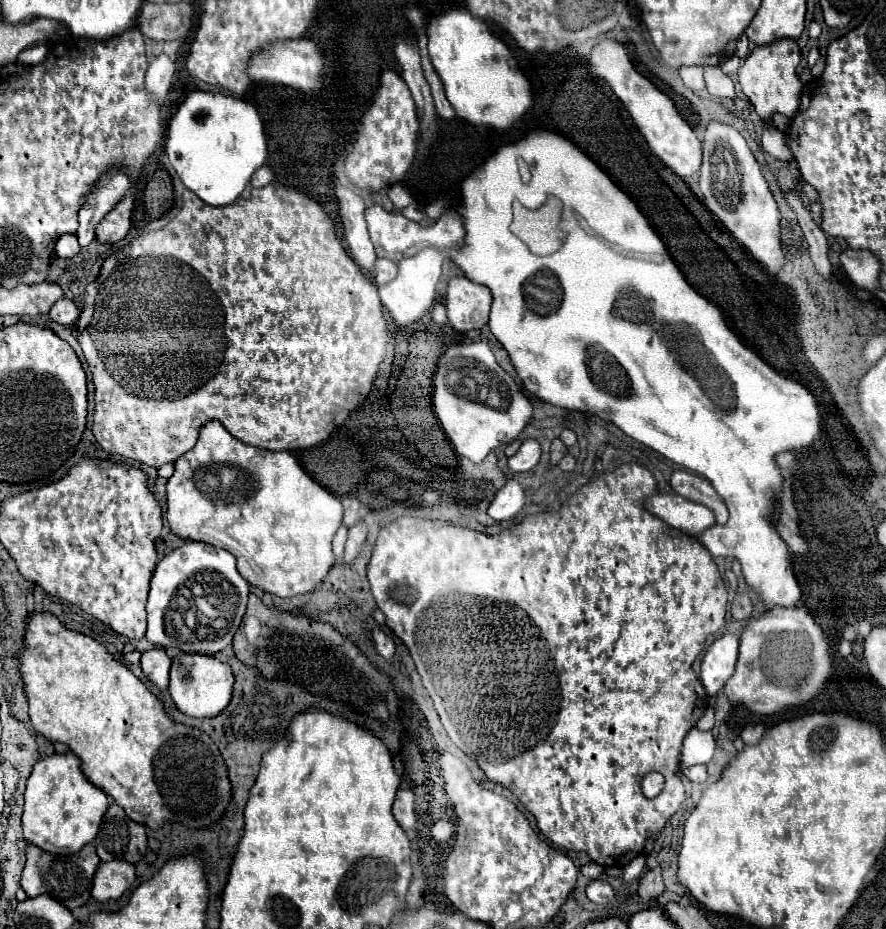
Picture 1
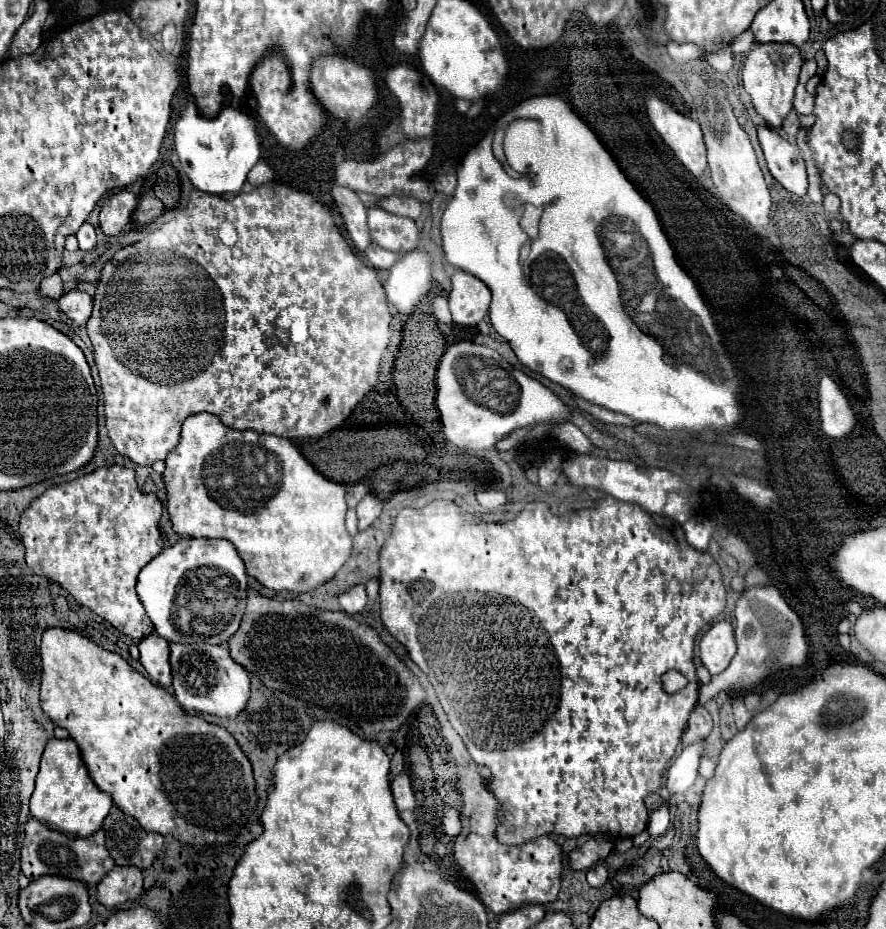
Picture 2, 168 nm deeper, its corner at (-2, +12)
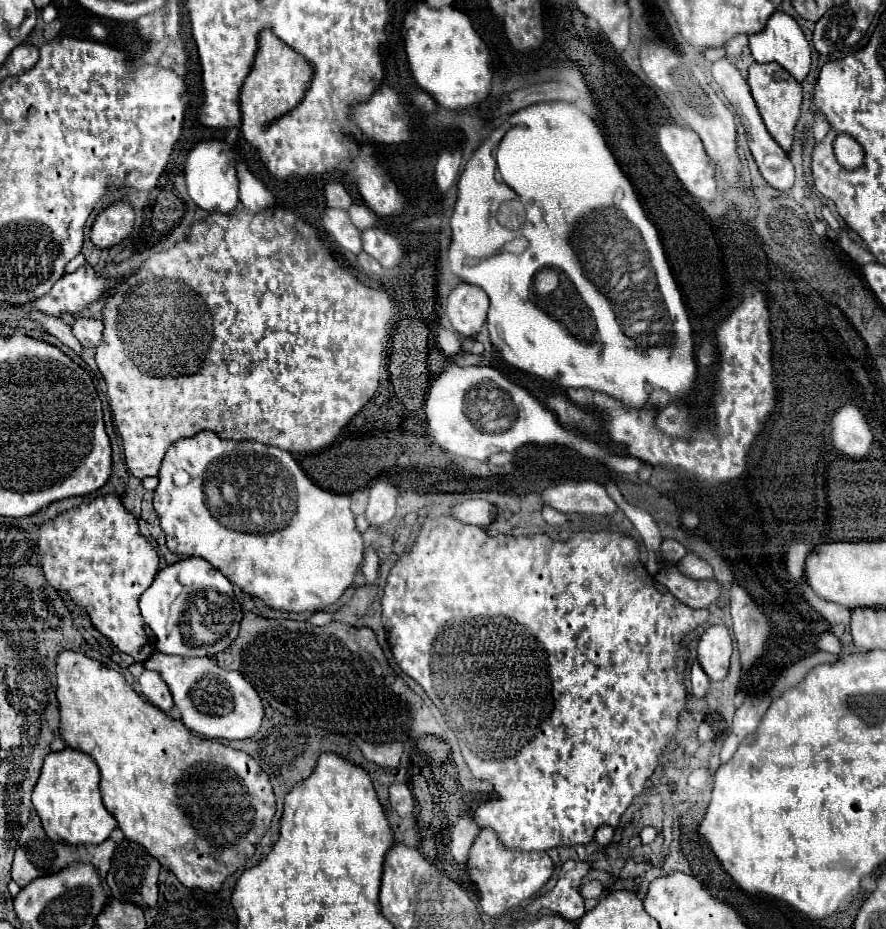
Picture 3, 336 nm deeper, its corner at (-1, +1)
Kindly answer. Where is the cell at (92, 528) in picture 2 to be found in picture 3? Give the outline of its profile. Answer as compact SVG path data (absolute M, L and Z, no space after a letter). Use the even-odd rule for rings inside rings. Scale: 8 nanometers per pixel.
M98 495L88 503L80 503L78 507L44 521L38 531L38 563L48 585L58 593L66 593L70 601L76 603L76 607L84 609L90 615L94 627L120 651L128 653L134 661L140 663L144 663L144 659L156 651L154 633L146 633L146 623L140 615L138 597L148 589L148 585L152 585L154 575L158 573L160 557L154 545L140 533L138 519L122 505L118 495Z

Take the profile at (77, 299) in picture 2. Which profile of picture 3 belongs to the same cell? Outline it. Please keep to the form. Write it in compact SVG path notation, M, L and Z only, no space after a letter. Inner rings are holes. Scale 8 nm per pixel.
M76 317L72 333L82 343L82 347L98 347L102 341L102 321Z

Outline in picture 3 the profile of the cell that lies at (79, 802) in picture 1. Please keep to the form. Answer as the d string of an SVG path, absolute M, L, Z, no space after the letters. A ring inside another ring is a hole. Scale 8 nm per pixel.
M64 749L46 755L42 775L32 793L32 805L50 839L68 845L98 845L108 839L116 827L116 819L102 805L98 781L100 771L96 763L82 751Z

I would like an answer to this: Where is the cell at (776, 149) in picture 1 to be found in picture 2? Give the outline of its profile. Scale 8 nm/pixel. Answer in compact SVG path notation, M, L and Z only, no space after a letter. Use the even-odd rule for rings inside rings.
M759 44L745 58L743 86L749 92L755 110L773 130L781 130L785 116L793 110L793 96L799 82L801 64L803 58L799 48L793 48L793 44Z

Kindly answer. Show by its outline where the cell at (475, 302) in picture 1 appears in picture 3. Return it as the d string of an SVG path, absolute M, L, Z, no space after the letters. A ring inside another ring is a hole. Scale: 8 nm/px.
M468 283L456 285L448 295L448 319L456 333L462 337L478 335L488 313L488 295Z

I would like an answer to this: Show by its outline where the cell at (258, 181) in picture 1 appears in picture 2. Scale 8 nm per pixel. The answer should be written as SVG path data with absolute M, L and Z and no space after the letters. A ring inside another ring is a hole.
M259 160L259 162L251 168L251 172L249 172L249 176L247 176L247 182L251 182L253 186L259 186L259 184L265 184L265 182L271 182L271 180L273 180L273 170L271 170L269 164L263 162L263 160Z

